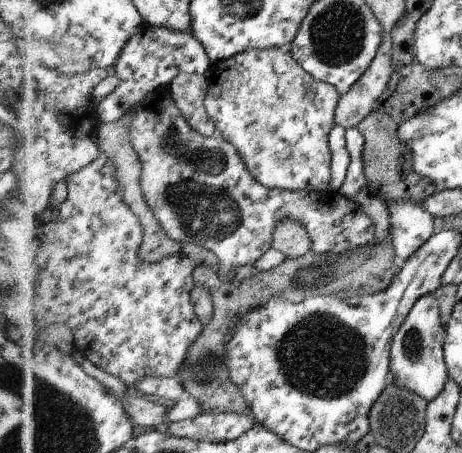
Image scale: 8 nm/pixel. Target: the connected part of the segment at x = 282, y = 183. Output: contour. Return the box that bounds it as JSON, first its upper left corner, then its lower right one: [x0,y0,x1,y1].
[206,48,341,191]

